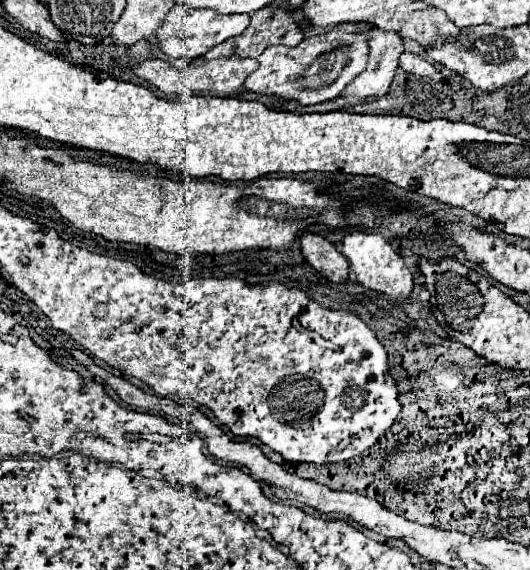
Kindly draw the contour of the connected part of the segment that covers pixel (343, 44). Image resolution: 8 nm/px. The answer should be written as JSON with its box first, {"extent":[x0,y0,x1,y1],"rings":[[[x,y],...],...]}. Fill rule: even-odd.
{"extent":[245,25,367,105],"rings":[[[341,25],[341,27],[325,31],[321,35],[313,35],[309,39],[305,39],[303,43],[299,43],[297,47],[287,47],[287,45],[267,47],[257,59],[259,67],[245,79],[245,89],[253,91],[253,93],[273,95],[283,101],[297,101],[299,105],[315,105],[315,103],[335,99],[345,89],[345,85],[355,77],[355,73],[359,73],[359,69],[363,69],[363,65],[367,65],[367,41],[363,41],[363,31],[359,31],[357,27],[363,27],[363,25],[355,25],[355,31],[347,33]]]}

